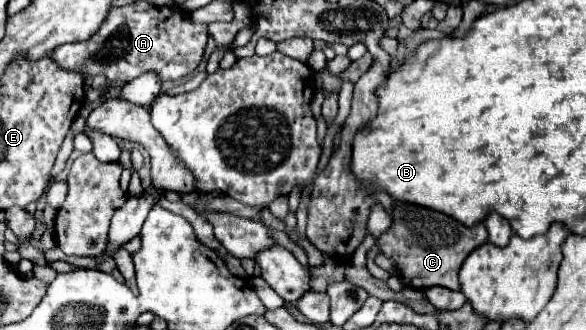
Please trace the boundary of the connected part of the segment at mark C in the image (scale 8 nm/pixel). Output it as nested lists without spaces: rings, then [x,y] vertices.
[[[395,201],[391,211],[391,227],[383,235],[379,235],[377,245],[381,253],[397,265],[397,273],[403,279],[405,287],[429,289],[441,285],[451,291],[459,291],[459,267],[463,265],[465,257],[485,241],[487,229],[483,221],[475,223],[473,227],[467,227],[457,219],[443,215],[441,211],[431,211],[415,203]]]

